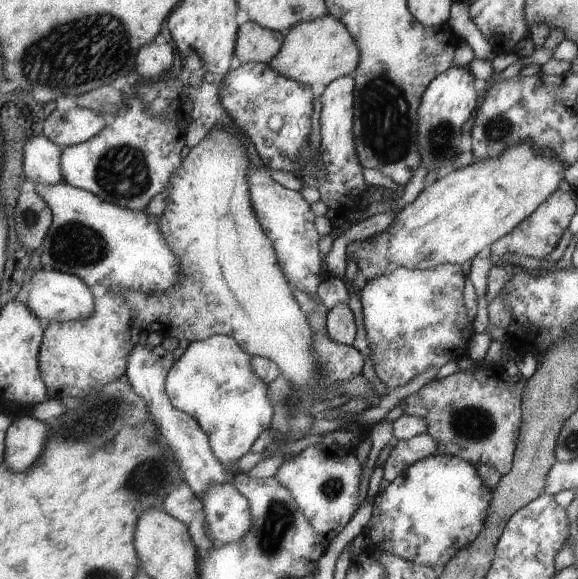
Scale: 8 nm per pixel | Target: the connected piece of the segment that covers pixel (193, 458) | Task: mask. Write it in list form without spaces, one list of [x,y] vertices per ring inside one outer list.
[[[142,333],[140,342],[136,344],[135,350],[131,352],[128,359],[126,376],[131,382],[132,389],[147,401],[148,412],[151,413],[154,424],[158,426],[161,441],[175,453],[176,461],[179,462],[180,470],[182,470],[183,480],[194,490],[196,497],[202,498],[208,492],[210,484],[233,482],[235,474],[228,472],[228,469],[220,464],[219,458],[215,456],[211,448],[208,434],[204,432],[199,422],[187,413],[180,412],[171,404],[166,392],[166,381],[173,362],[173,352],[164,350],[161,345],[150,348],[146,344],[146,333]]]

